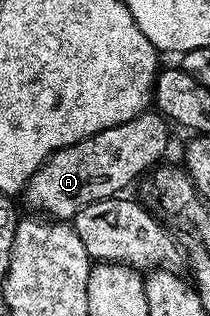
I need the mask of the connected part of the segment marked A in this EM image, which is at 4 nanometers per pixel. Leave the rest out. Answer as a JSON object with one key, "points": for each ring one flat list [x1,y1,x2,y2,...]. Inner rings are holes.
{"points":[[145,112,126,124,103,129,86,140,53,150,24,187,22,198,36,209,33,211,43,212,49,219,72,220,84,206,119,195,145,169,146,172,157,165,168,146,169,129,163,115]]}

